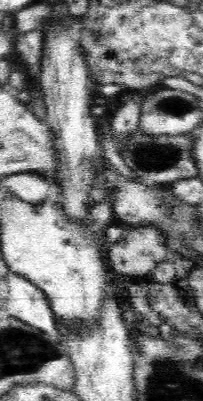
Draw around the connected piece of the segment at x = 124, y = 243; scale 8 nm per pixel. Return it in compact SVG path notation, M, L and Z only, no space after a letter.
M153 226L125 231L118 243L110 246L108 261L113 272L146 280L152 270L169 260L171 253L164 234Z

